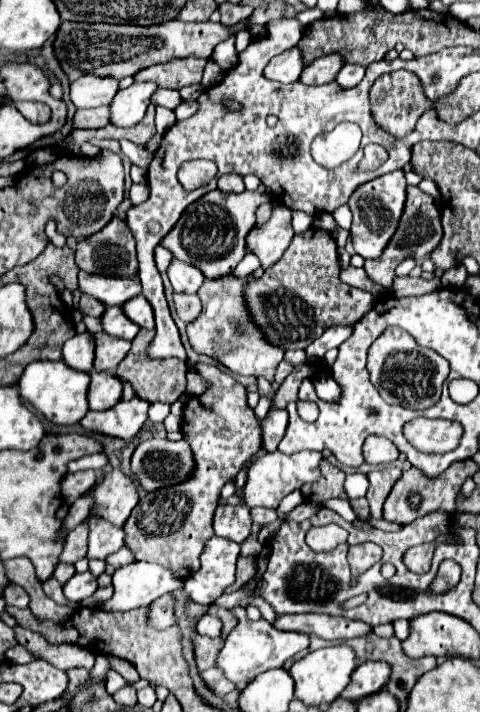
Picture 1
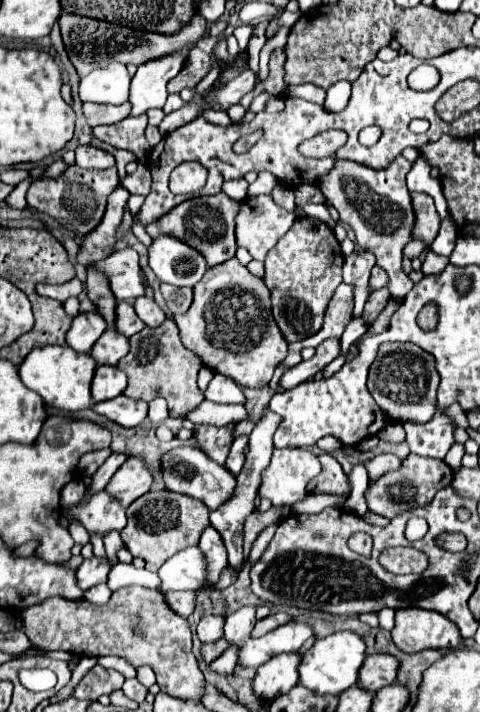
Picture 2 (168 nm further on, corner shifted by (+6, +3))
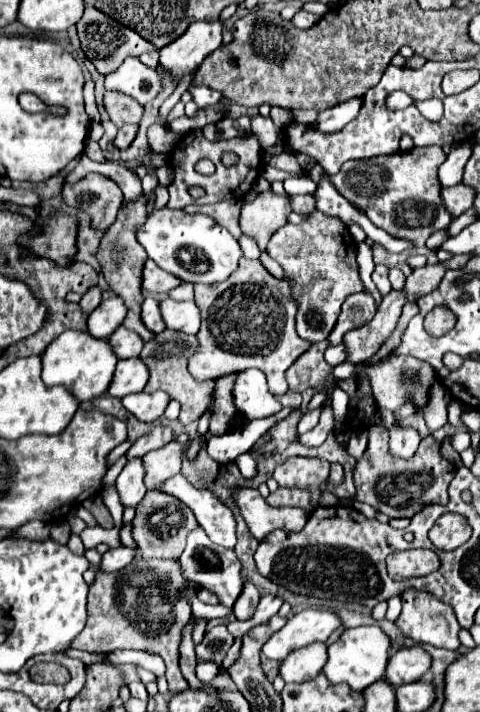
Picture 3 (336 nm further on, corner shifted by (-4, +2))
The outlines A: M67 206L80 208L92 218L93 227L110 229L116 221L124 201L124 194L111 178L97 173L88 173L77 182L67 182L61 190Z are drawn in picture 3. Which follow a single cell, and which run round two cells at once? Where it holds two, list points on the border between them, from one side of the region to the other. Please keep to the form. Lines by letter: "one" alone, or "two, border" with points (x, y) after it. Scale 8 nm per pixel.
A: one

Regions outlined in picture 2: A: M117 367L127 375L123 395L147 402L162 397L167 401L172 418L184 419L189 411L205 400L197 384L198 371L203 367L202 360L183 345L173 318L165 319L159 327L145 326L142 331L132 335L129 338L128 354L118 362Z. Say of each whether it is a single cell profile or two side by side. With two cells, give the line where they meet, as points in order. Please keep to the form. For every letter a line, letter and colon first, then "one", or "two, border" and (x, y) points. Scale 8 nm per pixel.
A: one

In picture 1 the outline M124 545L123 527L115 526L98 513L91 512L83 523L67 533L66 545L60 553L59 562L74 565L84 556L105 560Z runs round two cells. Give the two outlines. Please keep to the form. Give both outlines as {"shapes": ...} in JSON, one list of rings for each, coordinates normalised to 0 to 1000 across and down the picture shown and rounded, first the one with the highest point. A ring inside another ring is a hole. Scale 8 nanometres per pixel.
{"shapes":[[[[190,719],[175,728],[173,735],[183,740],[183,785],[219,787],[225,779],[240,777],[260,765],[256,740],[240,739],[204,721]]],[[[177,735],[163,736],[150,746],[140,749],[138,765],[125,777],[123,789],[150,792],[181,781],[185,743]]]]}

